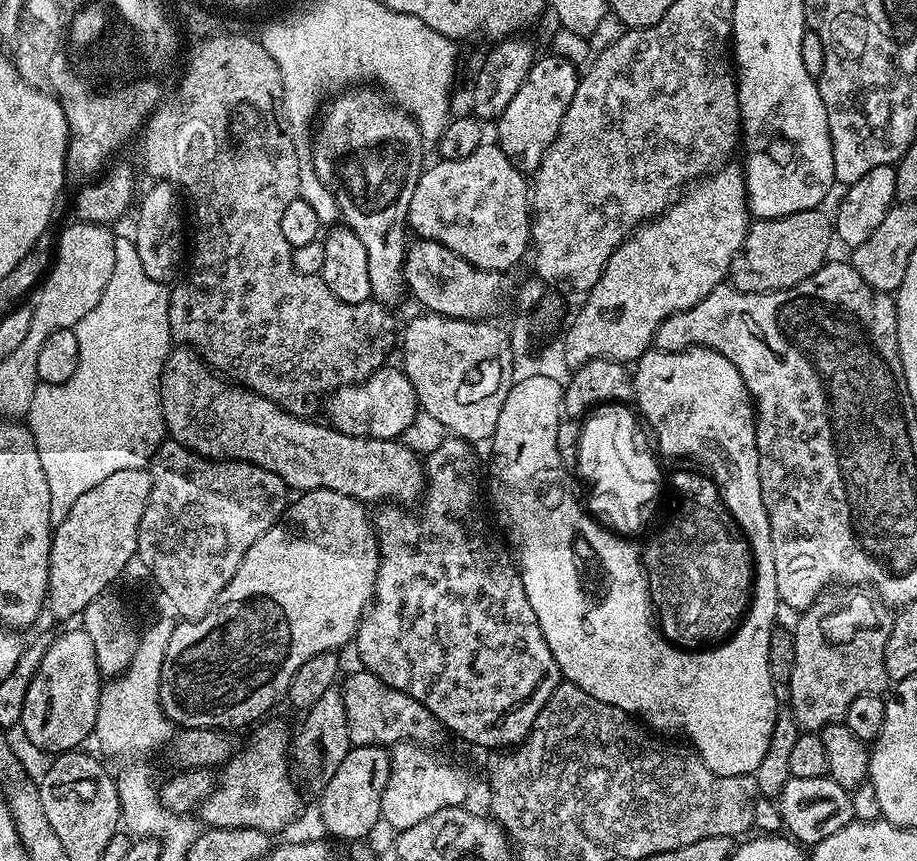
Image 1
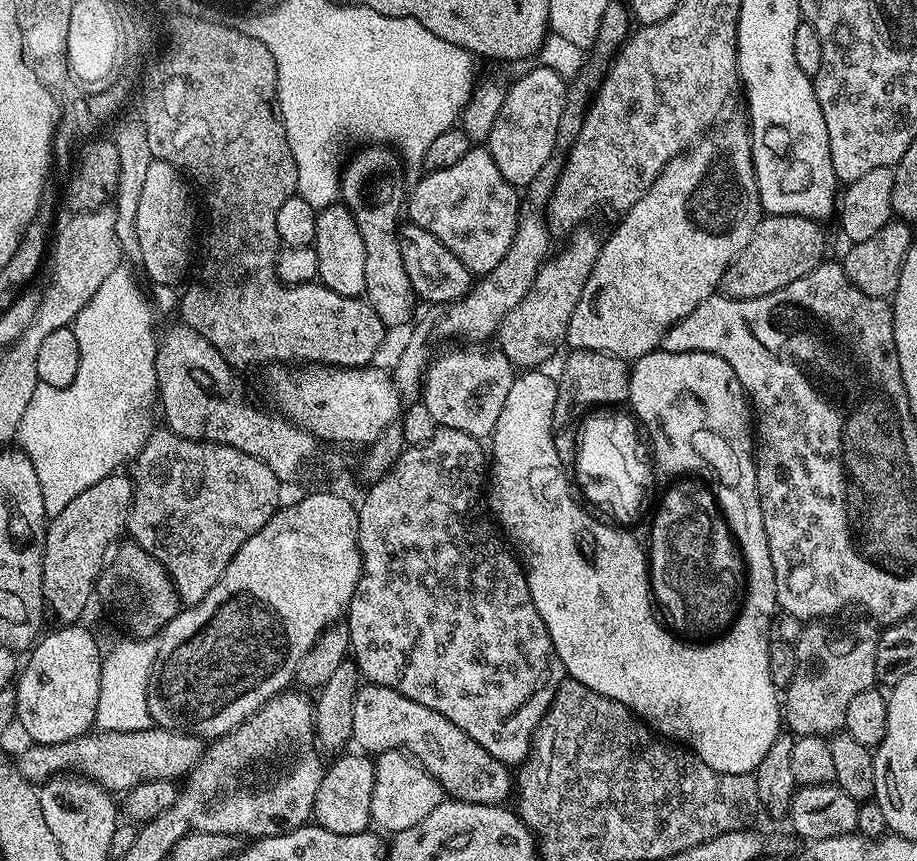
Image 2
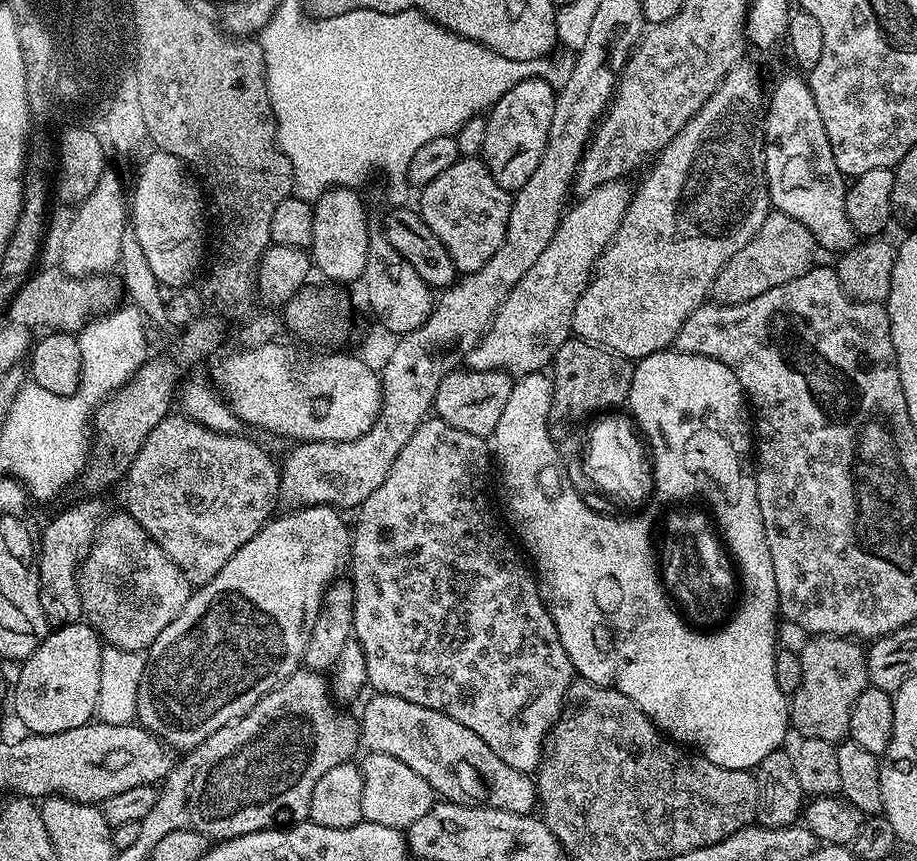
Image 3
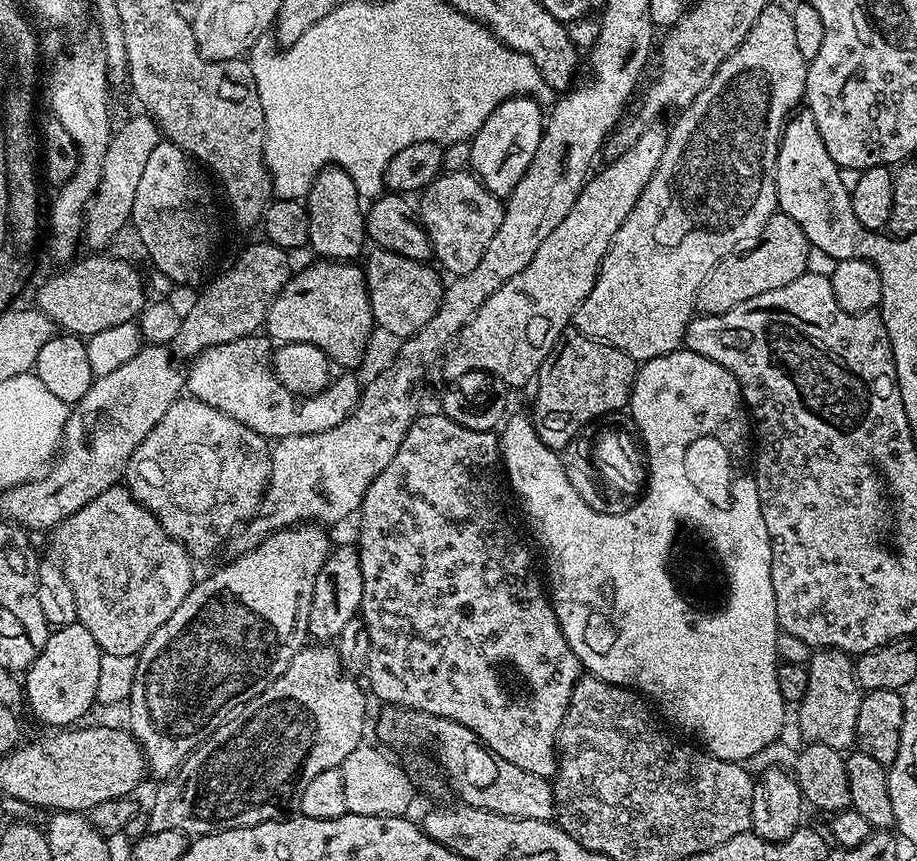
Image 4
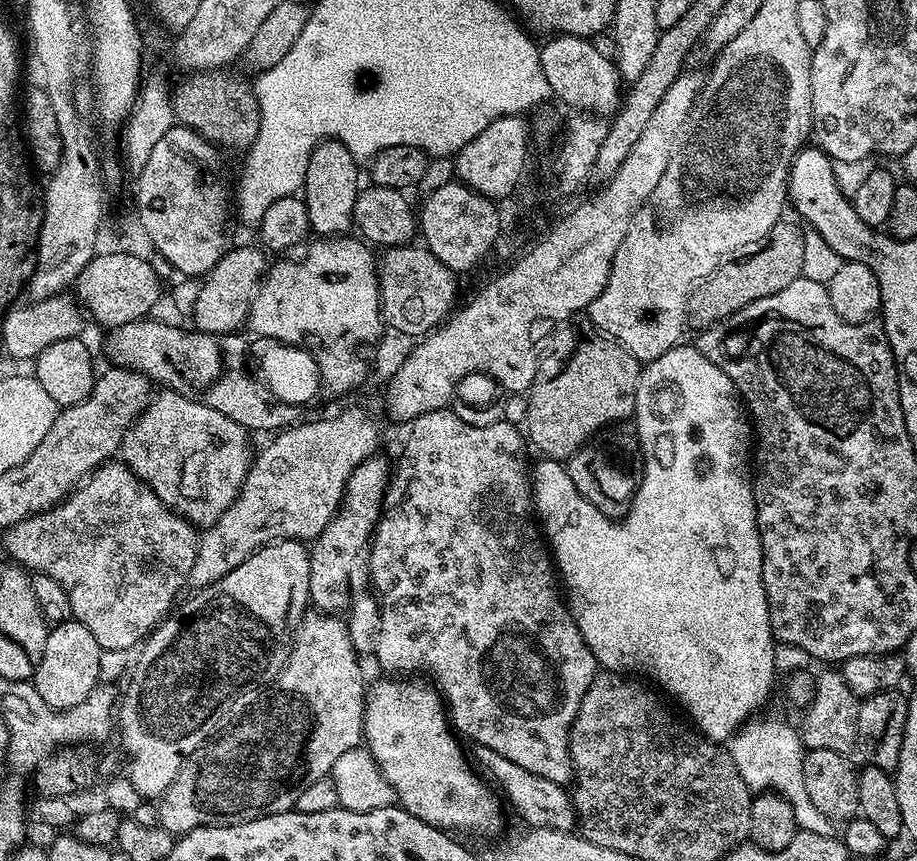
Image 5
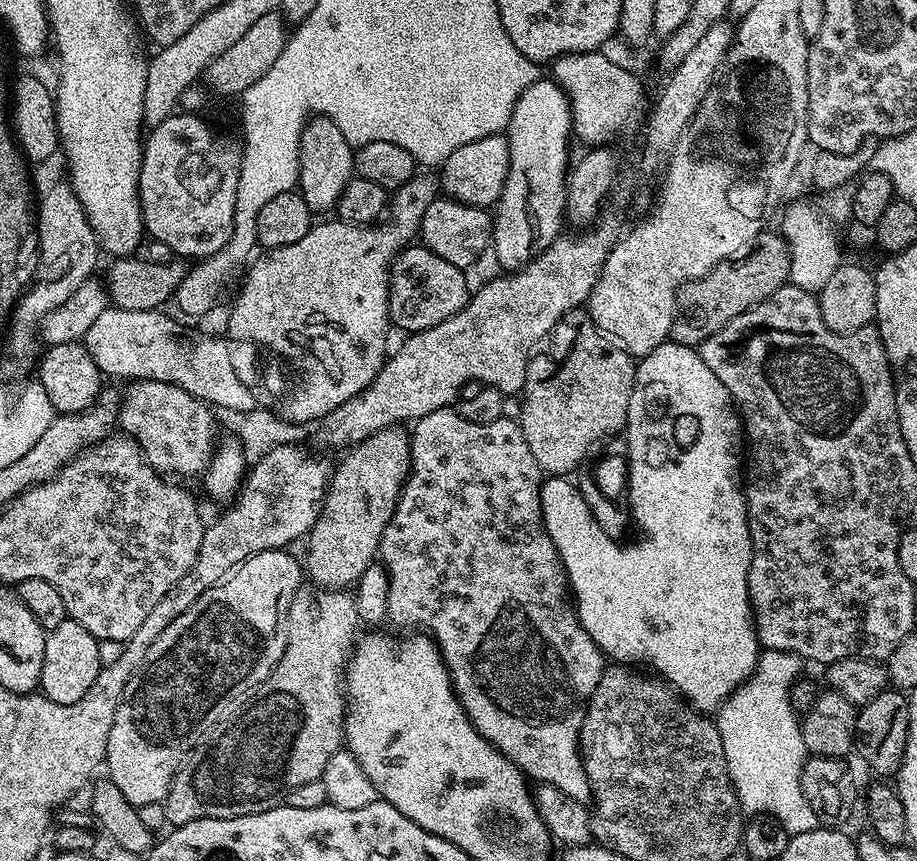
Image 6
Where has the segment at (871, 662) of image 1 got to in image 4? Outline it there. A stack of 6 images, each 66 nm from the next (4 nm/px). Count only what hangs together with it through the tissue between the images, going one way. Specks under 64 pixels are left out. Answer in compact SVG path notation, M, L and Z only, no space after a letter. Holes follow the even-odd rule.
M821 648L813 651L806 669L809 676L806 694L795 709L801 741L830 746L839 752L851 749L856 742L858 706L862 695L862 689L856 682L856 665L853 657L836 648Z

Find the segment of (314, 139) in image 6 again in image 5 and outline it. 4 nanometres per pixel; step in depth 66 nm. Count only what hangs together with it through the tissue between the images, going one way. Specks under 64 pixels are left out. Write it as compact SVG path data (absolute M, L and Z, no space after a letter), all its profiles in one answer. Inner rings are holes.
M322 140L313 152L307 153L308 165L304 168L302 199L308 208L310 229L317 237L343 236L353 231L352 210L362 181L356 157L342 146L339 140Z

